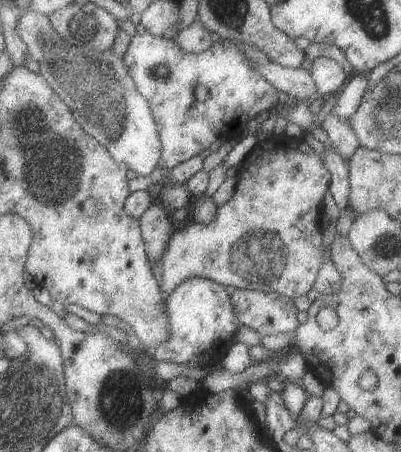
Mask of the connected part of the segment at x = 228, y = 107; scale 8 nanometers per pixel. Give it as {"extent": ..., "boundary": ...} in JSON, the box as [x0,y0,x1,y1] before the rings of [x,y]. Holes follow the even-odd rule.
{"extent":[123,31,279,169],"boundary":[[[146,31],[143,35],[133,36],[128,53],[123,59],[130,76],[140,93],[150,103],[156,117],[164,149],[160,169],[174,169],[176,165],[192,159],[195,155],[207,154],[208,147],[216,140],[241,139],[250,121],[254,121],[262,111],[269,111],[279,103],[277,87],[250,63],[250,59],[246,57],[246,53],[242,53],[240,47],[230,41],[216,41],[203,53],[187,53],[174,39],[159,37]],[[197,87],[208,91],[208,97],[204,101],[196,99]]]}

